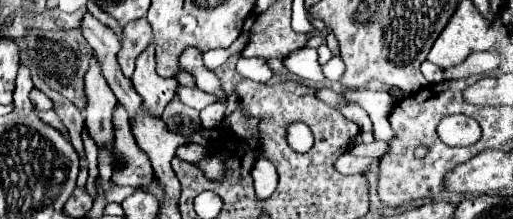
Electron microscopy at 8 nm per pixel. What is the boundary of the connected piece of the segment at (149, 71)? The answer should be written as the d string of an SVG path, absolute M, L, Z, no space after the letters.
M150 45L146 51L140 53L136 61L136 71L132 75L136 91L144 99L144 107L152 115L162 115L164 107L170 103L170 99L176 93L176 79L164 79L156 73L156 61L154 61L154 45Z

